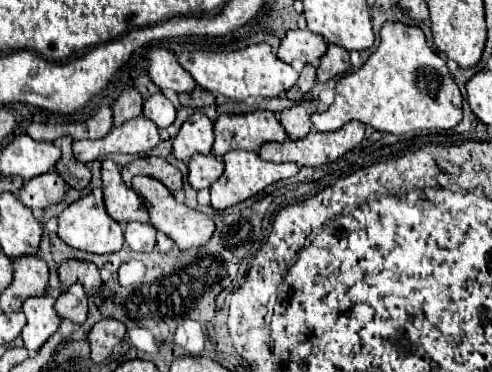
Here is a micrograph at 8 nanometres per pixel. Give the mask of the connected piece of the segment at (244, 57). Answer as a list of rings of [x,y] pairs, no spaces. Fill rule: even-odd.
[[[266,43],[250,45],[246,49],[232,51],[232,53],[216,53],[216,51],[182,53],[182,55],[178,55],[178,61],[194,77],[194,81],[200,87],[204,87],[212,93],[220,93],[224,97],[236,99],[236,101],[242,101],[248,97],[274,99],[280,93],[292,89],[294,83],[298,81],[298,73],[292,69],[292,65],[280,61],[272,53],[272,47]]]

